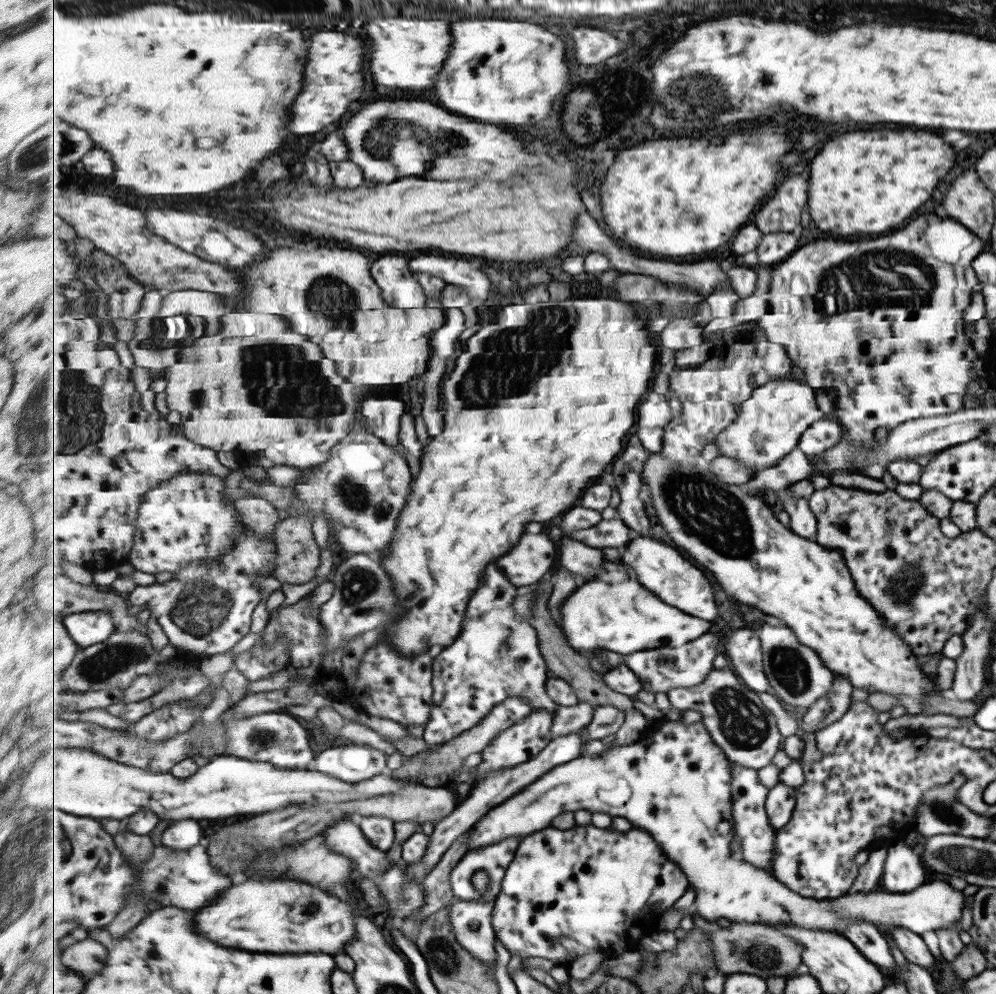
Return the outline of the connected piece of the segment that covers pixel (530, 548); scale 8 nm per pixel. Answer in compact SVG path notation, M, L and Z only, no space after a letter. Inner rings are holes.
M527 532L523 542L519 542L519 546L497 564L507 570L507 578L511 578L515 586L529 586L537 584L547 572L551 572L557 556L557 546L547 534Z

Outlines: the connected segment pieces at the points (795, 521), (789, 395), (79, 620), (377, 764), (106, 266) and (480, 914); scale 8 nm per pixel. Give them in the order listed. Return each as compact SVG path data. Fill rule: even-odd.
M789 487L781 490L780 497L783 502L784 510L790 516L790 527L798 535L803 538L814 540L816 533L816 519L811 512L808 498L795 499L793 495L789 495L791 489Z
M787 376L784 380L770 381L766 386L755 389L752 397L743 402L737 420L715 440L721 455L739 459L755 472L777 465L784 456L799 447L803 432L823 416L815 406L815 394L811 388L809 383Z
M109 610L67 615L67 630L82 649L105 642L117 631L115 617Z
M355 743L325 750L317 756L315 770L331 774L348 784L358 784L386 772L387 758L377 748Z
M90 249L93 258L101 263L101 272L95 276L100 288L108 296L110 318L126 318L136 315L142 308L147 288L129 278L126 268L115 257L100 249Z
M459 900L451 905L451 921L459 943L497 972L493 910L495 901Z

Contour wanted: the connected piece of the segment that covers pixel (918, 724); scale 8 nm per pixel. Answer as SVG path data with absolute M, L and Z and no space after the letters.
M935 714L935 715L902 715L899 718L890 718L883 724L885 732L895 729L909 729L916 731L927 728L960 728L973 722L972 716L969 718L957 718L956 716Z

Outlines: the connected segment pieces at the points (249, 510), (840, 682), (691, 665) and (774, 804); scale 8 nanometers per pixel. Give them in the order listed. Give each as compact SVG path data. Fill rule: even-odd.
M239 498L234 502L235 508L241 511L244 522L257 532L257 536L261 540L269 538L273 532L276 532L277 524L281 522L281 518L271 501L265 498Z
M832 673L832 676L833 681L829 687L829 693L811 704L799 728L814 734L817 730L832 724L850 709L853 685L845 675Z
M715 630L715 632L709 632L703 638L699 638L699 642L688 642L685 646L677 648L662 647L661 649L635 652L635 654L623 655L623 660L640 676L643 690L667 693L675 687L691 687L705 681L707 675L715 669L713 666L715 656L722 652L722 642L719 642L719 636L723 637L723 634L719 630Z
M780 782L770 790L766 806L775 830L783 828L791 820L797 806L796 792L797 790Z

